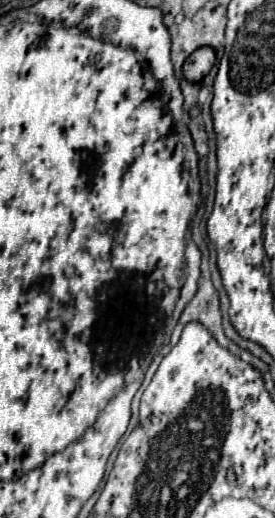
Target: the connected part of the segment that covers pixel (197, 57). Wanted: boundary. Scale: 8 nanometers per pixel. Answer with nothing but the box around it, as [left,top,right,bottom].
[183,46,215,82]

